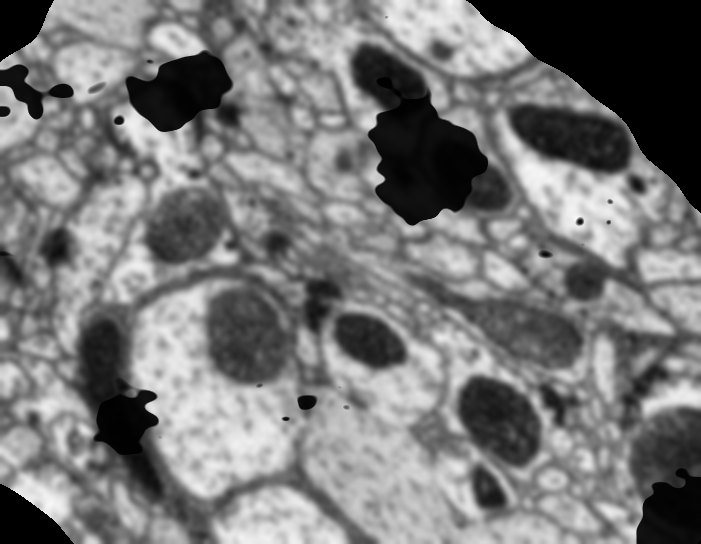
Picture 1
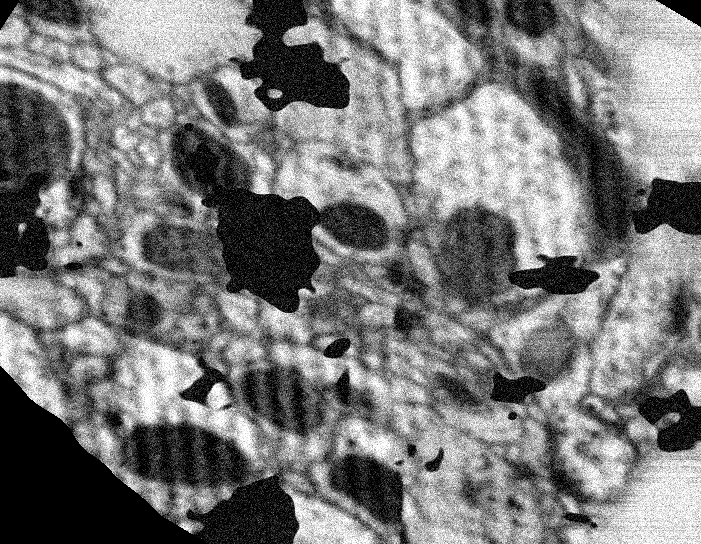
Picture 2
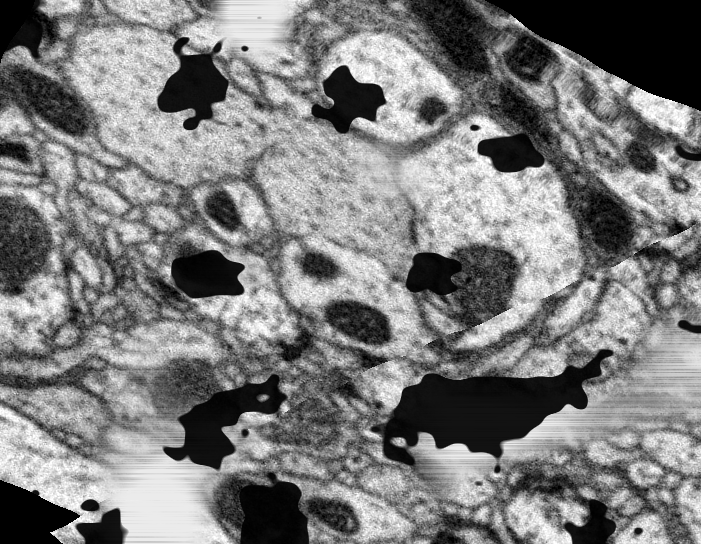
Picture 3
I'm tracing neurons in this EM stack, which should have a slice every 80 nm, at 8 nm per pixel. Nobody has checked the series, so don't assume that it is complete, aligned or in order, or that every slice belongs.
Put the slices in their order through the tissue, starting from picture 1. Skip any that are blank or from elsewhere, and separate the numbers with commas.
1, 2, 3

